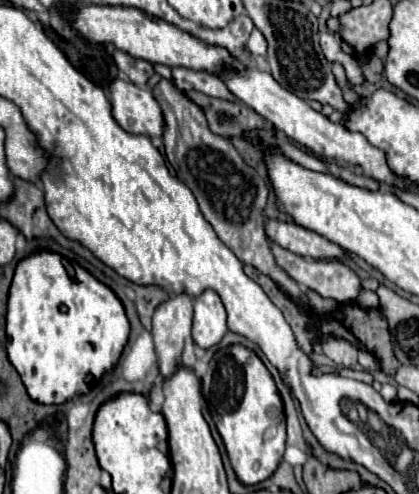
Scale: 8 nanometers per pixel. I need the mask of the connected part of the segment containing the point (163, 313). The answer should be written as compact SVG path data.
M182 291L178 295L170 295L154 311L154 317L152 317L152 335L154 335L154 347L156 347L156 355L158 355L162 377L172 375L178 365L192 367L196 363L194 341L192 341L192 335L190 335L192 313L194 313L192 307L194 307L194 297Z

